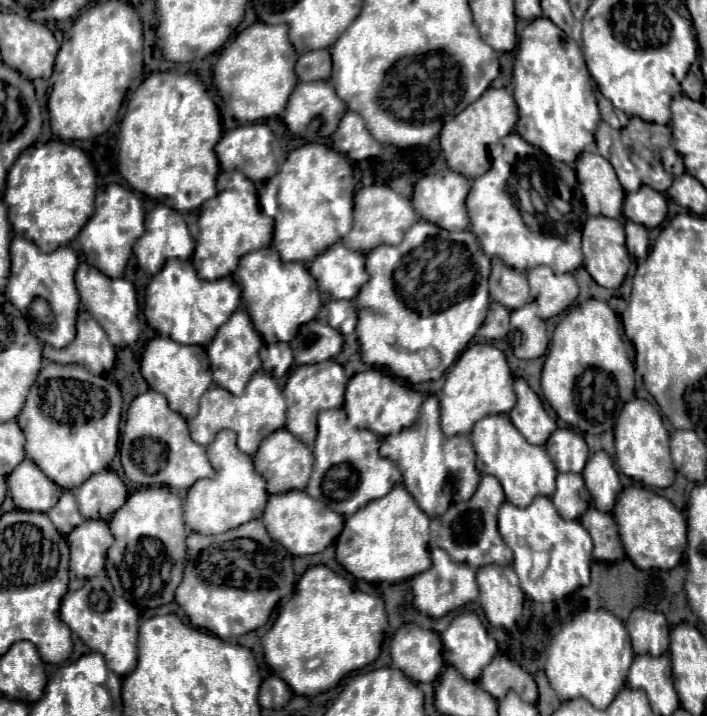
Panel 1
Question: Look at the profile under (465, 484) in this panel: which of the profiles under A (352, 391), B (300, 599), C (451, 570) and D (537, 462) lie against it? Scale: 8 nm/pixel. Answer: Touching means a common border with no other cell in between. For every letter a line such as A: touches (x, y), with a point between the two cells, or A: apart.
A: touches (410, 425)
B: apart
C: apart
D: touches (475, 455)

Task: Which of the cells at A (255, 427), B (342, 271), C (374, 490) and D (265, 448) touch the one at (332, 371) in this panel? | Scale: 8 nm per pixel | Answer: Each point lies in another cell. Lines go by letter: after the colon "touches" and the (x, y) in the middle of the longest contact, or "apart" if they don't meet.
A: touches (286, 406)
B: apart
C: touches (316, 421)
D: touches (297, 437)

